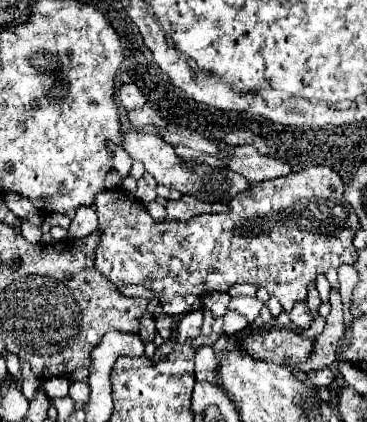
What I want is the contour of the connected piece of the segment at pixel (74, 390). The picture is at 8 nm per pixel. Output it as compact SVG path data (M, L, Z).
M70 382L70 398L74 402L86 404L88 402L88 394L90 394L90 390L88 390L86 382Z

